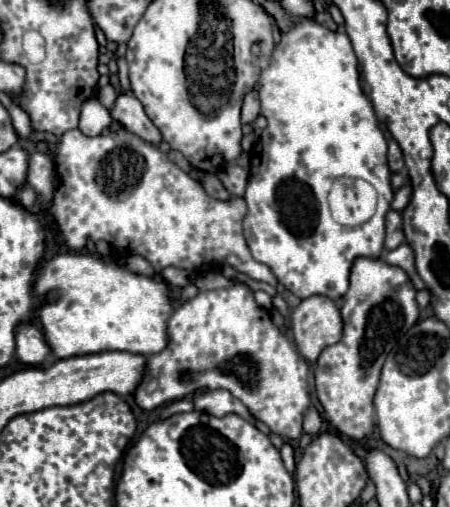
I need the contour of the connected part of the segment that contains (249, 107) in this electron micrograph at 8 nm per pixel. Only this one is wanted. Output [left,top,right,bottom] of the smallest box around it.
[242,89,260,125]

